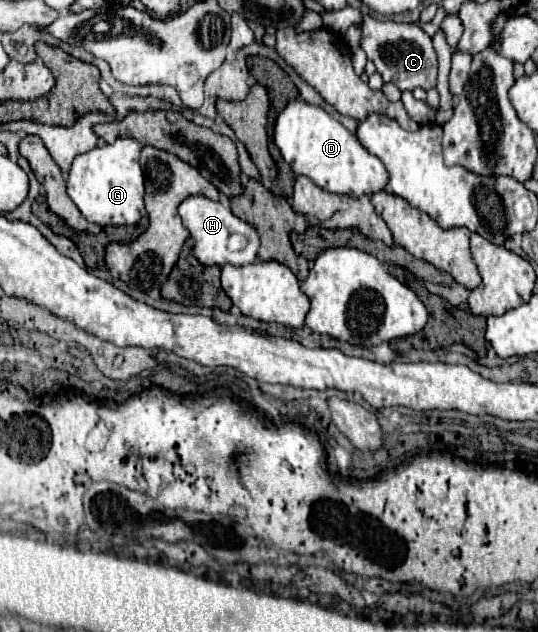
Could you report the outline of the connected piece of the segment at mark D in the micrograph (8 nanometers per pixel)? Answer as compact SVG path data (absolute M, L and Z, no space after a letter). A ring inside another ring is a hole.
M301 98L287 102L287 106L281 110L275 122L273 140L295 174L311 178L327 192L363 196L379 192L387 184L387 170L383 162L367 152L355 134L331 118L331 114L327 114L321 106L313 106Z

